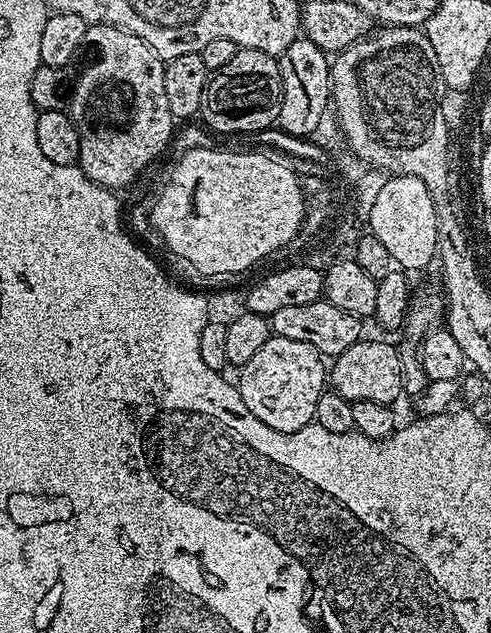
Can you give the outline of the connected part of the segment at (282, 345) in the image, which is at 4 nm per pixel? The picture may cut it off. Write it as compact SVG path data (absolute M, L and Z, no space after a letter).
M271 334L268 341L237 372L236 386L244 405L268 429L276 429L280 433L296 433L296 429L304 429L308 424L314 422L316 413L316 401L320 401L322 392L328 387L328 367L322 364L324 357L312 345L304 345L304 341L288 341L288 337L280 337Z

